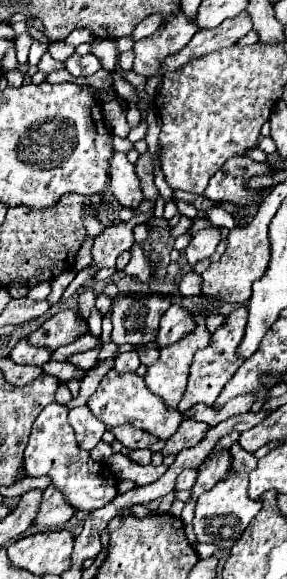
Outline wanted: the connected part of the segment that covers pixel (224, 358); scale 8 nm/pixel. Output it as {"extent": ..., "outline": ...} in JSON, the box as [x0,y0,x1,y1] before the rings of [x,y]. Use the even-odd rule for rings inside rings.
{"extent":[178,307,248,413],"outline":[[[240,307],[234,309],[230,315],[226,315],[226,321],[216,329],[216,333],[210,339],[210,345],[206,349],[196,351],[194,361],[190,365],[190,377],[188,377],[188,389],[184,399],[180,401],[178,409],[184,413],[188,407],[192,407],[194,403],[206,403],[206,405],[214,405],[218,393],[222,391],[222,387],[230,381],[230,377],[234,377],[234,373],[238,371],[238,367],[242,365],[244,357],[238,357],[238,345],[242,343],[244,337],[244,329],[246,329],[246,321],[248,321],[248,309]]]}

